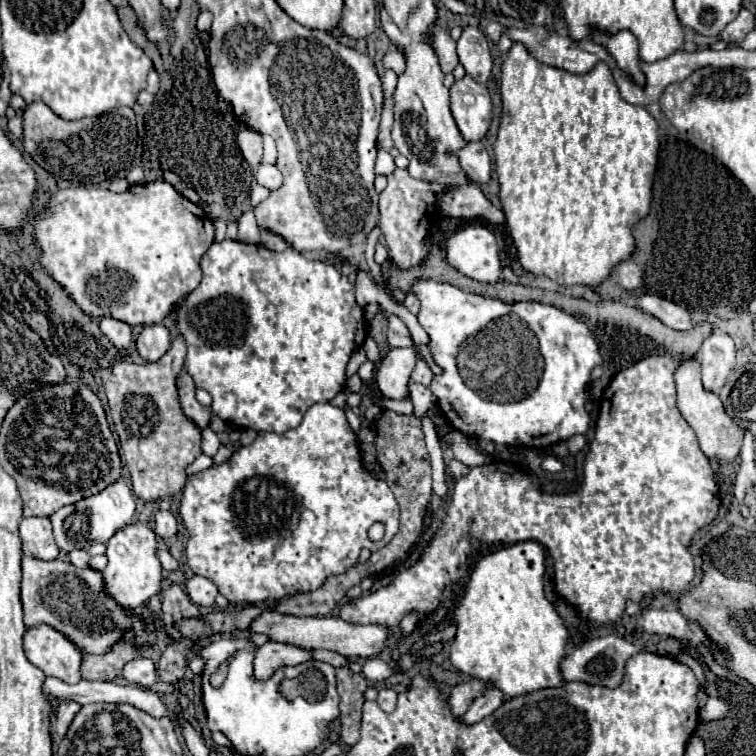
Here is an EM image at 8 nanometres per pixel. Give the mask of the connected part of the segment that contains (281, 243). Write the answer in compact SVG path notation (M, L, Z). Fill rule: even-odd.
M261 230L261 244L275 252L283 252L287 248L287 242L283 238L279 238L277 234L271 234L269 230Z

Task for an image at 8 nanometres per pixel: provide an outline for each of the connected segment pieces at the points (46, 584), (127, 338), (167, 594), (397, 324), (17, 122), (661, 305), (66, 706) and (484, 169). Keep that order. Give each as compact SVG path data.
M23 556L21 602L27 628L47 622L49 626L55 626L55 630L63 630L63 634L67 634L83 652L107 650L107 646L119 638L119 630L127 626L127 618L131 618L131 612L119 610L119 606L103 594L103 580L97 570L79 570L71 562L59 558L43 562Z
M103 316L101 330L103 330L103 334L107 334L107 338L111 338L111 342L117 348L127 348L131 344L133 332L131 332L131 326L127 322L121 322L121 320L111 318L111 316Z
M171 584L161 590L161 610L163 622L171 622L171 618L191 618L201 614L199 606L189 600L181 584Z
M389 316L389 330L387 330L387 344L389 348L399 348L399 346L411 346L411 336L403 320L397 316Z
M23 108L23 110L17 110L15 118L9 120L9 132L11 132L15 138L21 138L21 136L23 136L23 112L25 112L25 108Z
M643 294L639 296L637 304L651 316L659 318L663 324L675 328L675 330L691 330L693 326L693 320L687 312L683 312L681 306L665 300L665 298L659 298L659 296L653 296L653 294Z
M61 702L59 704L59 708L57 708L57 722L55 722L55 730L57 730L57 734L59 736L65 736L65 732L67 732L67 728L69 728L69 724L71 724L71 720L75 718L75 714L79 712L79 704L77 702Z
M467 142L461 150L455 152L455 156L459 158L459 164L465 170L465 174L469 176L469 180L473 180L477 184L489 182L491 162L489 162L489 154L487 154L483 142Z

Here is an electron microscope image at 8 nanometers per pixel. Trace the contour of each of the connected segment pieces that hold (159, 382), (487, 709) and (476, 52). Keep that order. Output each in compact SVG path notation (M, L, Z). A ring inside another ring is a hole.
M179 334L157 362L119 362L105 384L111 418L119 434L121 452L131 474L133 492L143 502L159 502L179 494L187 482L185 468L201 454L201 430L183 414L177 396L177 376L183 370L185 340Z
M487 690L483 696L479 696L471 706L469 710L461 716L461 722L471 726L471 724L477 724L481 722L483 718L487 718L491 712L495 712L499 706L503 704L503 694L499 690Z
M465 28L457 40L457 56L465 72L479 84L485 84L491 76L491 50L485 34L479 28Z

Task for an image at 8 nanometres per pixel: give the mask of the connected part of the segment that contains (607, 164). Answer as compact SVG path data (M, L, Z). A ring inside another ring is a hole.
M519 42L513 44L509 50L503 66L501 66L501 96L503 96L503 114L499 124L499 134L495 140L495 166L497 166L497 180L499 180L499 200L505 212L505 226L513 238L513 244L517 248L517 260L519 264L535 274L551 278L557 284L565 286L599 286L609 278L613 268L627 260L635 250L635 240L631 234L631 228L637 220L645 218L651 208L651 188L657 170L657 152L659 152L659 130L653 116L643 108L625 102L619 96L619 90L615 86L615 80L611 78L611 70L605 62L599 62L591 72L577 76L559 68L551 68L547 64L537 62L531 58L527 48Z

